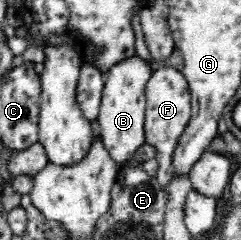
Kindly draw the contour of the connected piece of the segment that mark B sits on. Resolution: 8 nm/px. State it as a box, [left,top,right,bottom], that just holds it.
[96,55,152,174]

